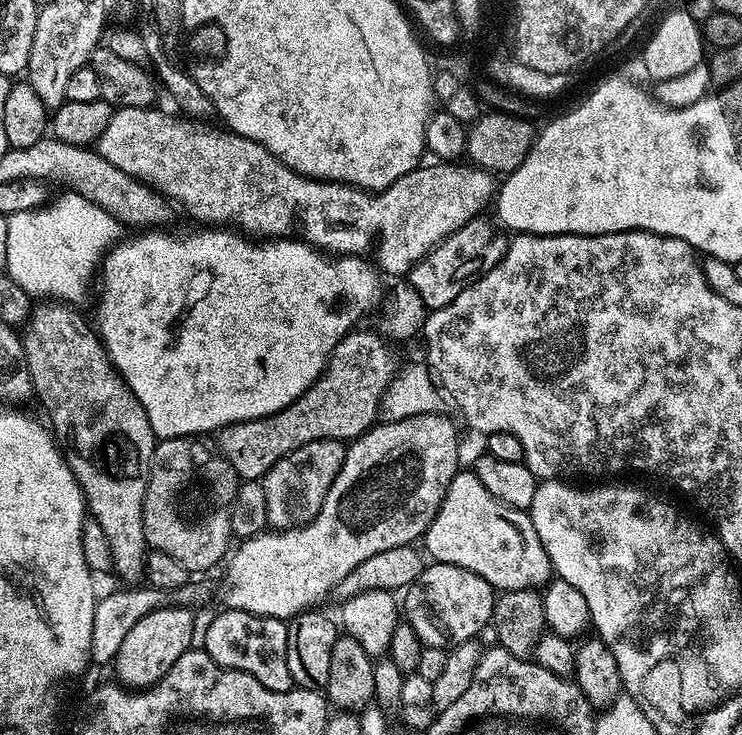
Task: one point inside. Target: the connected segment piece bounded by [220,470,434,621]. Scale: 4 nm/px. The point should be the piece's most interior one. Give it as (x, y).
(280, 573)

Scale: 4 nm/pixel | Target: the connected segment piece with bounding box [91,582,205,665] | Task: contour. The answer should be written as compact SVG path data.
M189 582L178 586L178 590L158 590L157 588L149 588L141 586L141 588L132 588L136 586L128 586L126 590L118 590L97 601L94 612L93 633L91 634L91 661L96 664L113 663L117 656L118 650L121 649L123 639L130 634L130 629L146 616L152 613L155 608L168 608L171 606L181 606L184 608L195 609L197 606L203 605L204 588L195 582Z

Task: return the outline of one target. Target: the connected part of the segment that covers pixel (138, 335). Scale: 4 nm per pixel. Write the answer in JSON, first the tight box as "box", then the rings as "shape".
{"box":[94,226,382,440],"shape":[[[208,226],[204,230],[205,232],[188,232],[185,236],[164,232],[168,230],[141,231],[134,234],[138,236],[130,237],[125,244],[120,242],[108,248],[98,268],[100,301],[96,304],[94,327],[109,363],[124,380],[124,385],[134,394],[134,398],[138,398],[154,434],[160,440],[169,440],[175,436],[199,437],[201,434],[208,434],[204,432],[216,434],[230,424],[261,420],[288,408],[324,373],[332,351],[342,342],[346,333],[353,331],[359,325],[356,323],[382,300],[381,273],[371,263],[368,265],[364,256],[335,256],[305,244],[299,238],[249,238],[228,226]]]}

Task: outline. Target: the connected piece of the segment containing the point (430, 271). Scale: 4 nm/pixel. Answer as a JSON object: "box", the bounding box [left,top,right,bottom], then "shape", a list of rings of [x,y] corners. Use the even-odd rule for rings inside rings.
{"box":[406,218,504,310],"shape":[[[484,218],[472,220],[449,234],[440,245],[408,271],[406,284],[417,292],[428,310],[454,302],[454,298],[458,298],[458,294],[462,294],[466,286],[470,286],[479,276],[486,275],[490,269],[498,266],[498,262],[504,257],[504,248],[495,248],[497,229],[493,228]]]}

